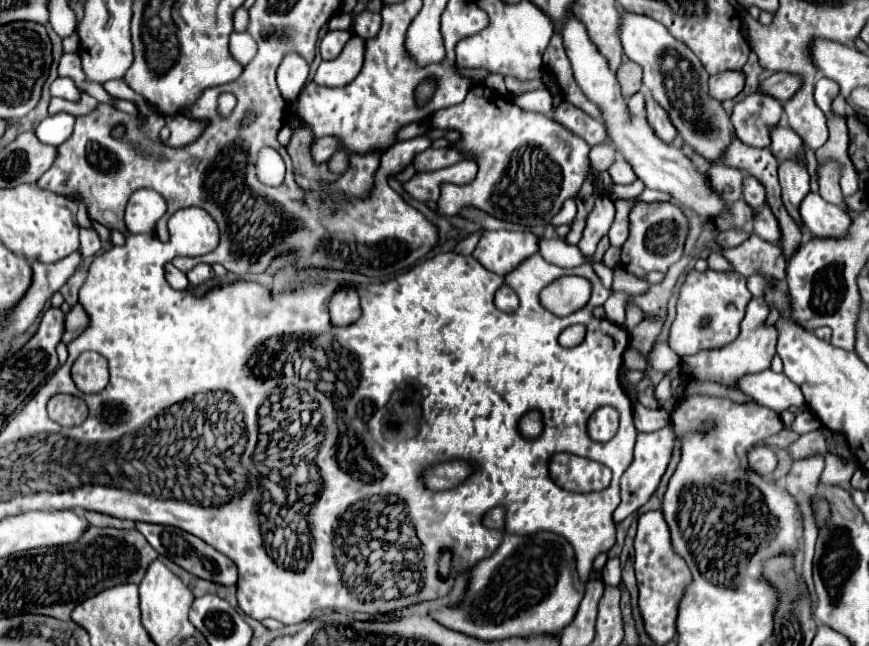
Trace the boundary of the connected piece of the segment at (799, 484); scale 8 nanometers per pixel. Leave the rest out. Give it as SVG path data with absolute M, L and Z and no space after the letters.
M811 456L811 458L799 460L797 464L793 464L791 470L789 470L789 474L787 474L787 480L785 480L785 484L787 484L787 492L789 492L791 496L795 496L797 504L799 504L799 508L801 508L801 514L803 514L803 526L805 526L805 536L803 536L803 552L805 552L803 580L805 580L809 590L809 596L811 596L813 616L814 610L817 607L817 595L815 594L815 586L813 582L813 548L815 548L815 540L817 540L817 532L819 532L819 528L817 528L817 522L815 522L815 516L813 516L813 508L811 508L811 506L813 506L813 500L819 496L817 486L819 486L819 476L821 476L821 472L823 472L823 456Z

